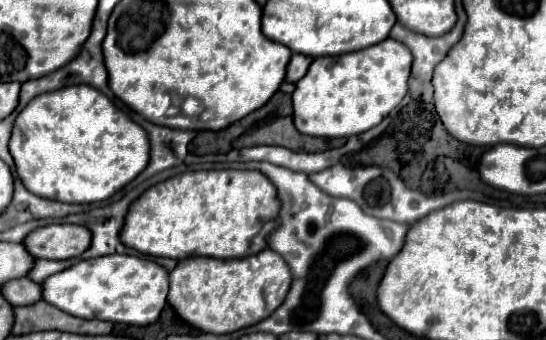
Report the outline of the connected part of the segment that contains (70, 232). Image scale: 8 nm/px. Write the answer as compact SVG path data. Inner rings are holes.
M50 224L32 230L24 238L24 248L32 252L34 258L46 260L66 260L80 256L90 242L86 226L78 224Z

